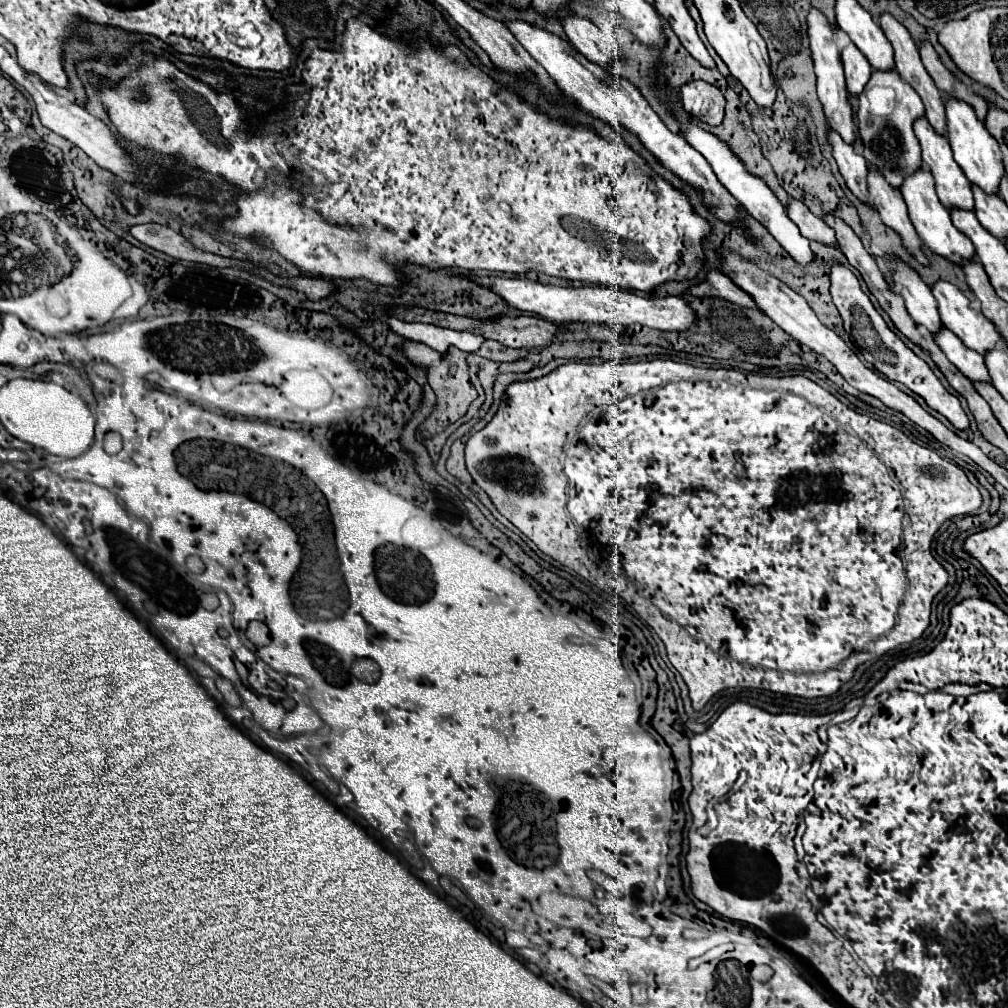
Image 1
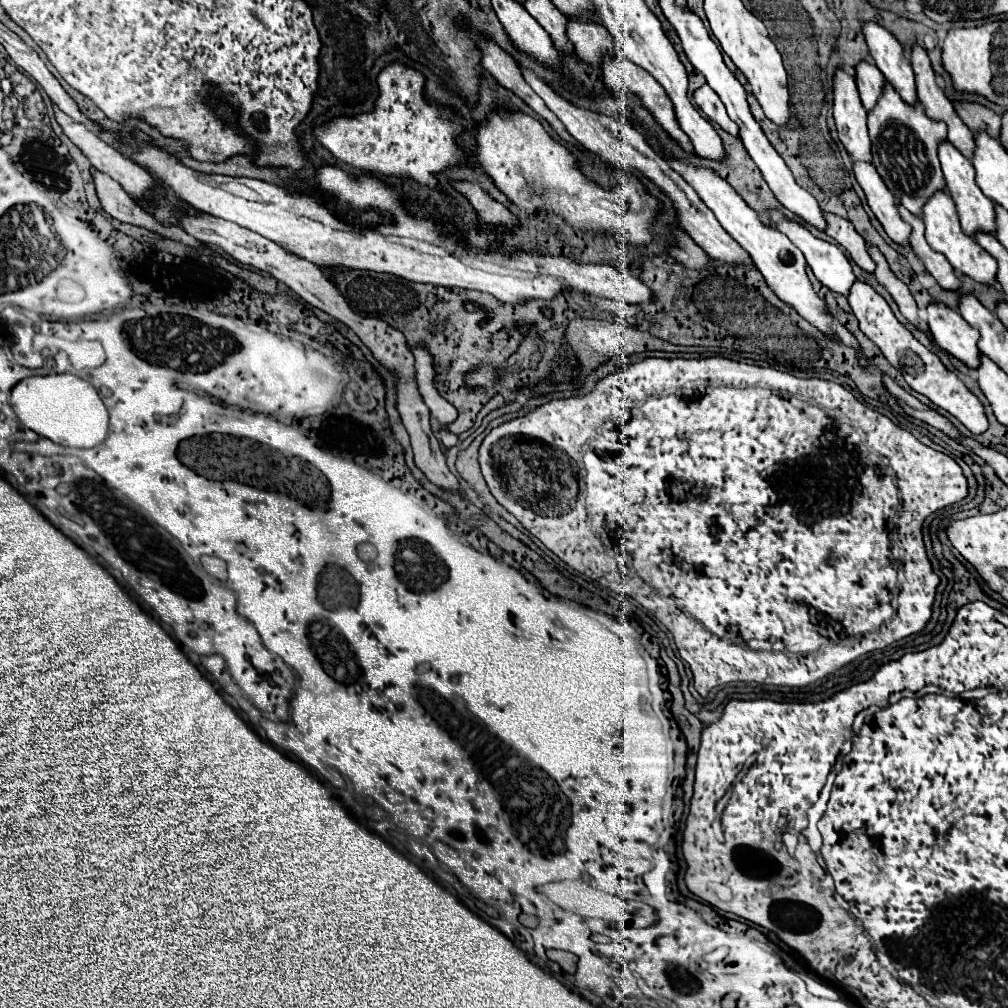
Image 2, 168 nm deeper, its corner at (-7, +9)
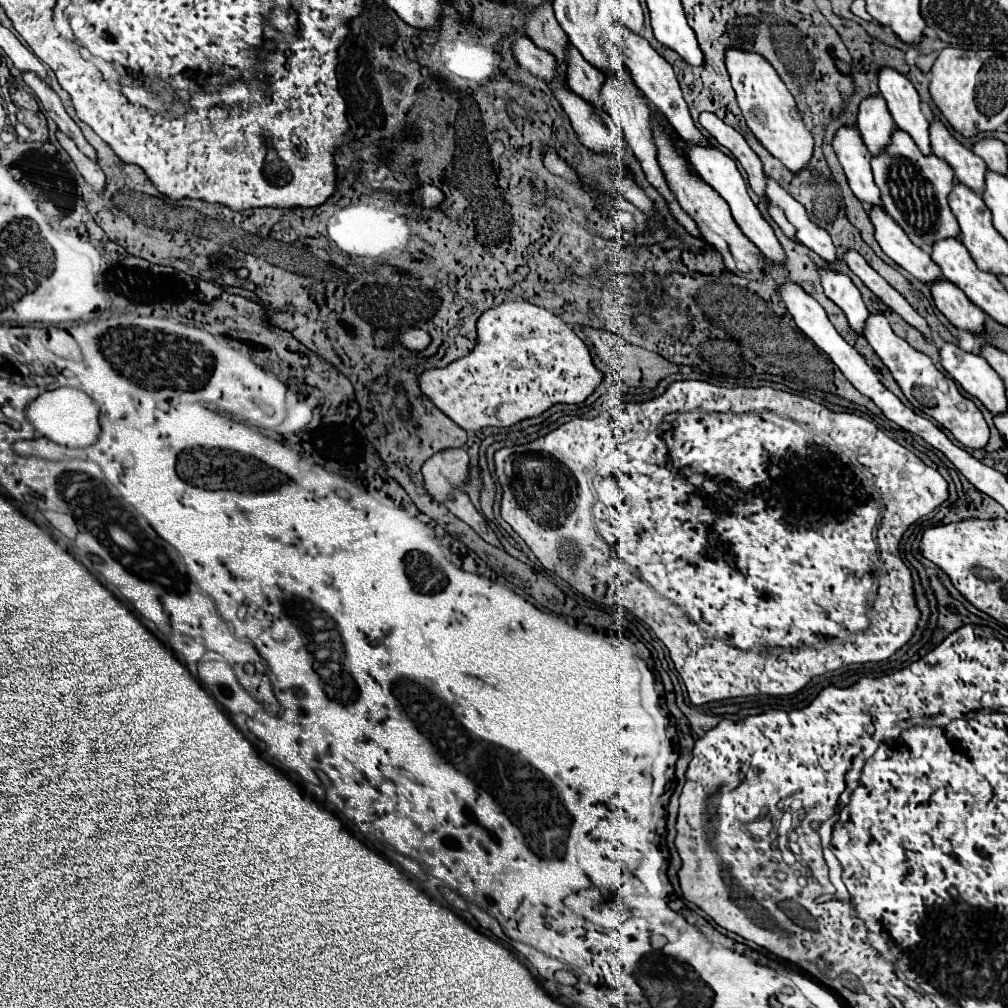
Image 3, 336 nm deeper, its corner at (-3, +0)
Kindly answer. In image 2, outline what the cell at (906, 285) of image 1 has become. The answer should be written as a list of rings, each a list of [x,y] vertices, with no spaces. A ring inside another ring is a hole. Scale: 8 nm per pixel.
[[[932,300],[926,308],[926,322],[940,348],[956,356],[968,368],[978,366],[978,334],[954,308]]]

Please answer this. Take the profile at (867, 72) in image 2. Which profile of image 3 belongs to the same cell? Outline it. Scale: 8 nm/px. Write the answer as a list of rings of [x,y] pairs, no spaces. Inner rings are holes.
[[[880,95],[860,103],[858,129],[862,133],[864,145],[872,155],[880,155],[890,145],[890,137],[896,131],[896,125],[886,107],[886,101]]]

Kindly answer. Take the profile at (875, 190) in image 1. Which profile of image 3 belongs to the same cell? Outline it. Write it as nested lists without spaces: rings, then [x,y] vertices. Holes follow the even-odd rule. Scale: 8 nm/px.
[[[942,279],[932,289],[932,297],[940,313],[960,331],[968,331],[972,335],[984,335],[984,313],[968,301],[968,297],[954,285]]]

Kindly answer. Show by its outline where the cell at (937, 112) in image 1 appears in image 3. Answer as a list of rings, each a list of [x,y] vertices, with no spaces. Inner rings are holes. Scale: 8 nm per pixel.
[[[932,121],[930,125],[930,139],[932,139],[932,151],[936,157],[946,161],[952,171],[954,179],[968,189],[976,191],[978,195],[984,193],[984,175],[988,171],[984,159],[962,147],[940,121]]]

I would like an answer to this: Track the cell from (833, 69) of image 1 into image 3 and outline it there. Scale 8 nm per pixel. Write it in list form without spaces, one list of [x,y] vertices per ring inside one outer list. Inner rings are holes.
[[[842,127],[834,137],[834,151],[844,167],[848,185],[860,203],[868,207],[884,207],[880,191],[872,179],[870,159],[872,155],[864,147],[864,141],[856,127]]]

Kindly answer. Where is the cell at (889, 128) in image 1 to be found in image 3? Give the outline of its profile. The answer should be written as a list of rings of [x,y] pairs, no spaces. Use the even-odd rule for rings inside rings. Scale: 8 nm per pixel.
[[[900,129],[894,131],[888,149],[880,157],[872,157],[872,171],[888,215],[892,215],[914,245],[930,253],[936,241],[956,239],[960,235],[956,217],[948,207],[948,195],[954,187],[952,169],[936,155],[920,155],[920,149],[912,143],[910,135],[904,135]]]

